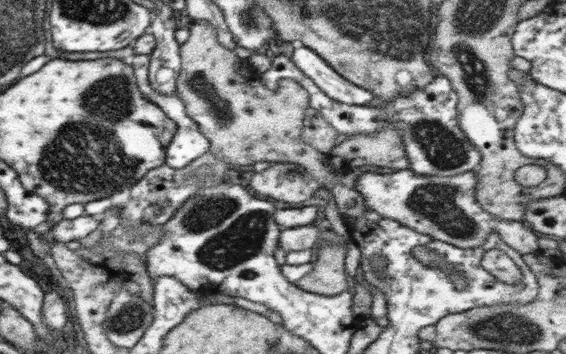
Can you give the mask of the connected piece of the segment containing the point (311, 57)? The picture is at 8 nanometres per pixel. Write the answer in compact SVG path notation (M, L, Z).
M295 44L289 59L293 65L307 76L328 98L337 103L366 105L373 94L360 88L332 70L313 50Z

